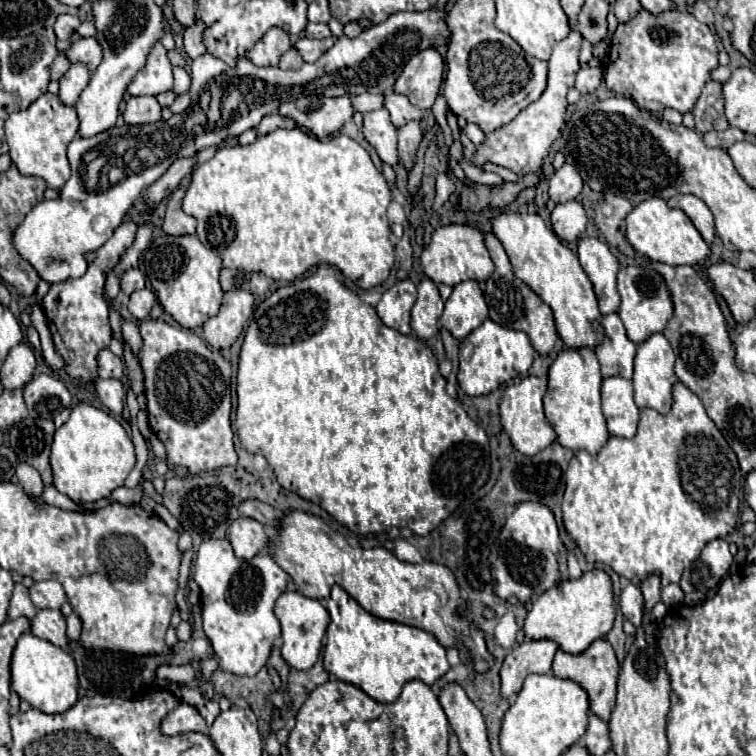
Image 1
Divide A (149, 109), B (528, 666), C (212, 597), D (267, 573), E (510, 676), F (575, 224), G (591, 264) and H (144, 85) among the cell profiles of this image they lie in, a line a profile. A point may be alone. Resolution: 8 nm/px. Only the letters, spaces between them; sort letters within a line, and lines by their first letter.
A
B E
C D
F
G
H

